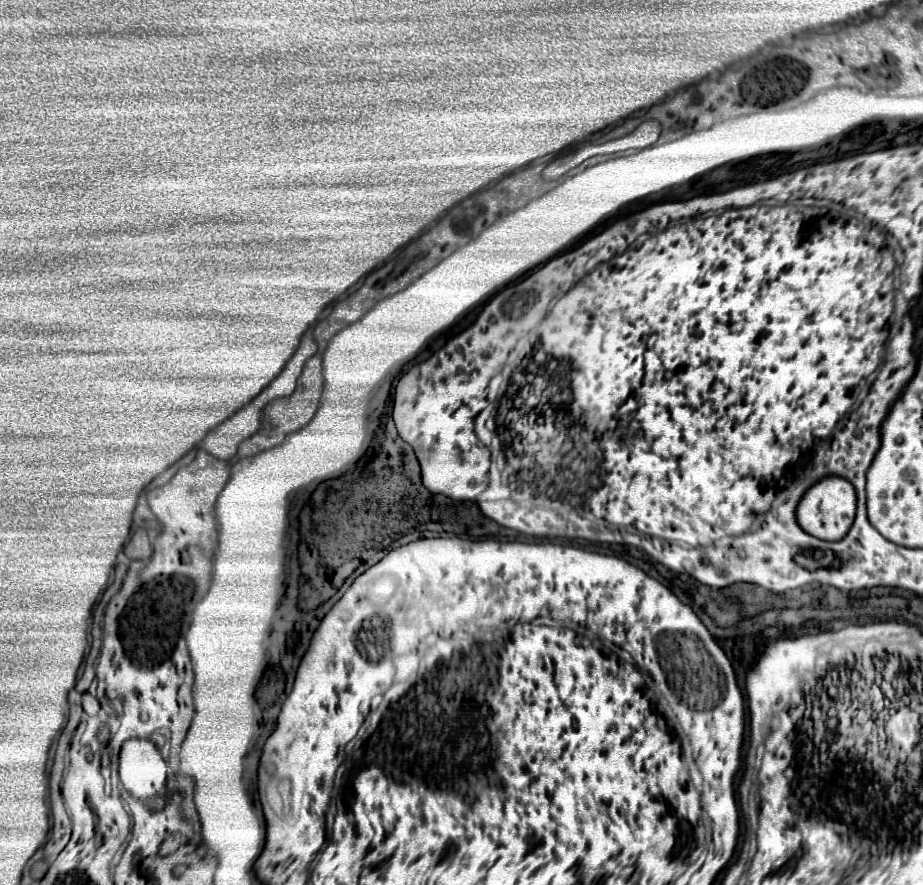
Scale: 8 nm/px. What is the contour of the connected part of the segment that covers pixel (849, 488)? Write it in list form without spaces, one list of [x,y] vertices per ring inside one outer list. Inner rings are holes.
[[[827,475],[823,479],[819,479],[817,483],[813,483],[803,497],[799,499],[797,505],[797,523],[801,525],[801,529],[821,541],[839,541],[847,535],[849,527],[853,525],[855,519],[855,505],[857,505],[857,497],[855,497],[855,489],[853,485],[837,475]]]

